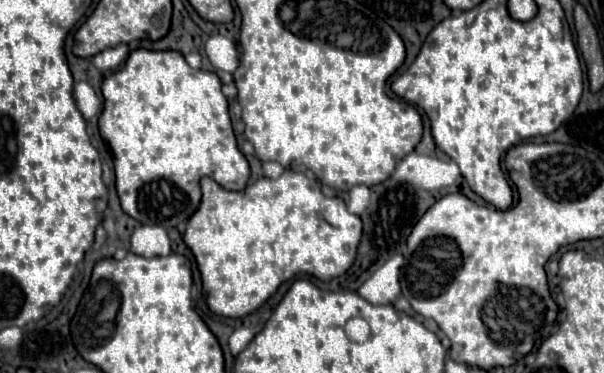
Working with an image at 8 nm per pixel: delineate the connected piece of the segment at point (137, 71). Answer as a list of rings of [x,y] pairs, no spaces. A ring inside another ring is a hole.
[[[136,48],[130,52],[130,56],[126,58],[126,62],[114,70],[112,74],[104,76],[102,82],[102,96],[104,96],[104,110],[98,118],[98,130],[100,136],[108,142],[112,154],[114,154],[114,172],[116,172],[116,192],[122,204],[122,210],[132,216],[134,220],[138,220],[140,224],[160,224],[162,228],[178,228],[182,226],[198,208],[200,204],[200,194],[198,194],[198,180],[202,176],[210,176],[212,180],[216,180],[222,188],[226,190],[242,190],[246,186],[246,180],[250,176],[250,168],[248,162],[244,158],[244,154],[238,150],[234,132],[232,132],[232,124],[230,124],[230,116],[228,116],[228,102],[226,96],[222,94],[222,84],[220,78],[214,72],[204,72],[204,70],[194,70],[186,64],[184,56],[180,52],[174,50],[146,50],[146,48]]]

